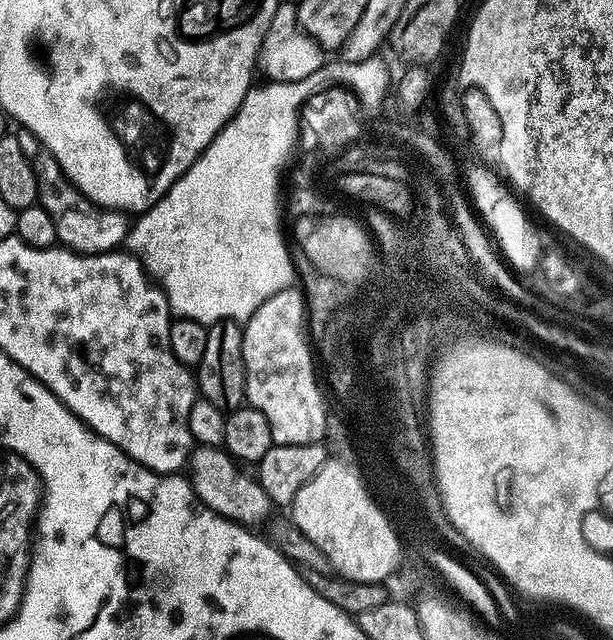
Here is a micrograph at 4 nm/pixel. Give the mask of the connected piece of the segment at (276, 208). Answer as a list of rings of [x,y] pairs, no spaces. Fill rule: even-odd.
[[[264,82],[257,83],[256,86],[260,89],[260,96],[256,96],[253,88],[250,89],[252,96],[246,94],[242,106],[238,106],[238,110],[232,115],[230,122],[212,139],[210,146],[206,146],[204,153],[172,183],[170,190],[163,198],[153,208],[149,208],[147,212],[143,213],[137,219],[140,220],[137,224],[135,221],[129,227],[126,237],[127,251],[139,260],[144,271],[163,290],[164,297],[168,299],[169,309],[177,317],[196,320],[205,326],[219,324],[222,320],[246,322],[252,317],[254,310],[258,310],[258,306],[262,306],[262,302],[266,302],[266,298],[293,287],[298,276],[296,267],[292,264],[289,245],[284,245],[284,240],[280,237],[280,216],[282,217],[282,177],[293,159],[292,151],[296,148],[296,139],[299,138],[300,132],[302,134],[302,104],[288,104],[288,116],[280,116],[280,124],[276,124],[276,112],[268,112],[268,108],[272,108],[272,100],[276,100],[276,92],[264,92]],[[237,112],[244,112],[244,116],[248,116],[248,120],[240,120]]]

